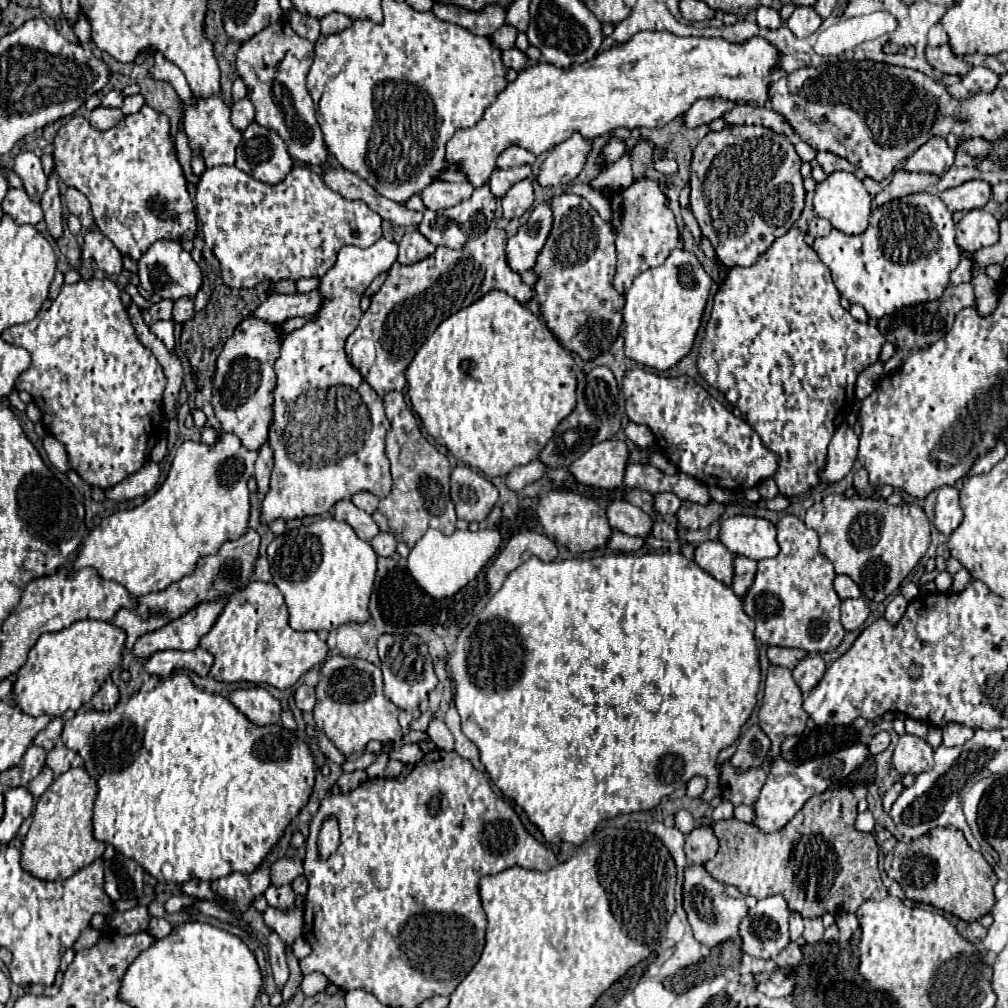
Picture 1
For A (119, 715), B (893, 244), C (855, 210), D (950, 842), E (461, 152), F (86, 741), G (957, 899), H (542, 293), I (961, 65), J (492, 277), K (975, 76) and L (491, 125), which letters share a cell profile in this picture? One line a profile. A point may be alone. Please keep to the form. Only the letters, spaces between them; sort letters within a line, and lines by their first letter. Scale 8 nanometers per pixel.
A F
B
C
D G
E L
H
I
J
K

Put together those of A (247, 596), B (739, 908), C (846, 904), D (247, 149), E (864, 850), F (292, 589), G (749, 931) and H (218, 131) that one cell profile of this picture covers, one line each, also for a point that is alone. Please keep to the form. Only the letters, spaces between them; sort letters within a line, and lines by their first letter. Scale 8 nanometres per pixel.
A
B
C E
D
F
G
H

